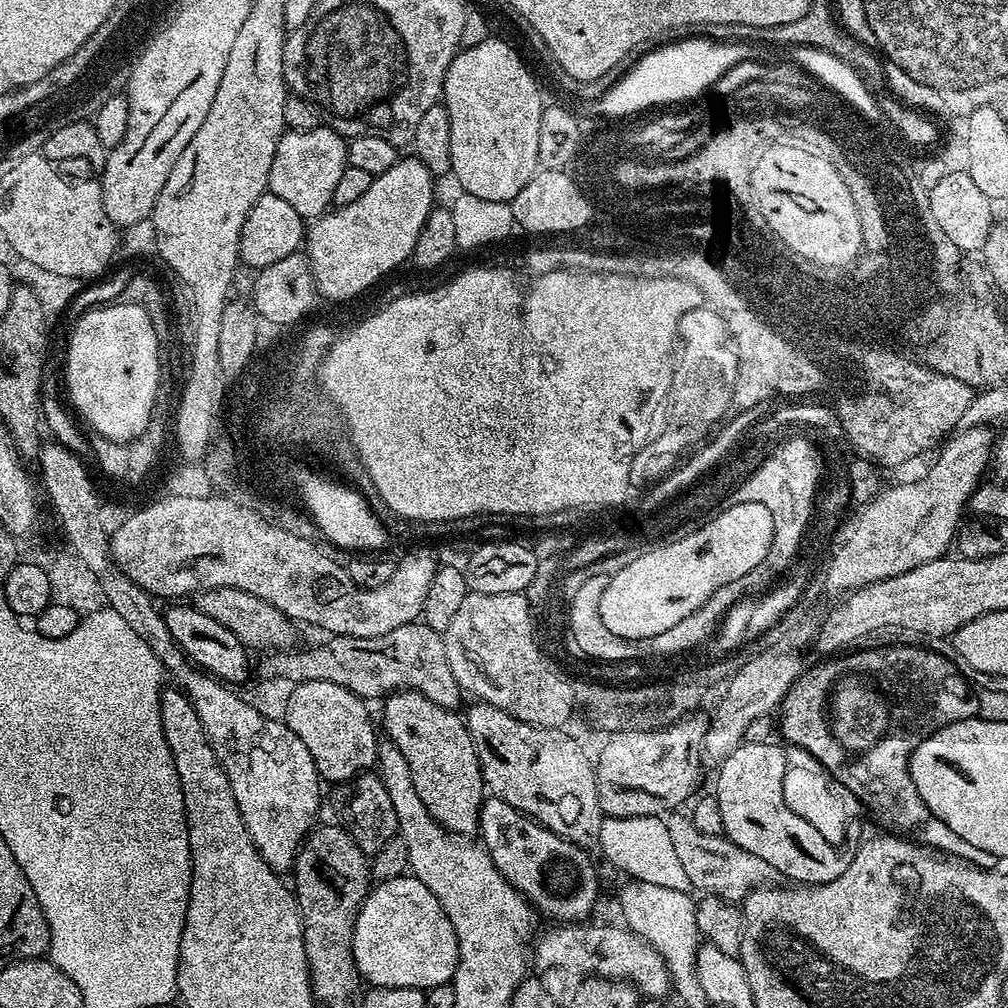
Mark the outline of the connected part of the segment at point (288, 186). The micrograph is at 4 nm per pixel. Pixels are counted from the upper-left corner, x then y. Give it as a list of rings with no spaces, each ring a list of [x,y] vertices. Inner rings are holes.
[[[327,126],[310,128],[308,130],[288,130],[280,137],[278,146],[274,150],[274,162],[270,162],[268,175],[268,191],[274,193],[282,202],[287,202],[293,210],[305,218],[323,216],[333,207],[332,199],[338,181],[342,178],[342,170],[348,168],[348,145],[345,137]]]

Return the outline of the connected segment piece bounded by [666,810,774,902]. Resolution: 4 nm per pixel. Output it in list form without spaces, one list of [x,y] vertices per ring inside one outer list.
[[[676,810],[667,817],[666,823],[670,830],[670,842],[674,842],[674,850],[682,862],[682,870],[686,870],[686,878],[690,878],[693,889],[704,894],[721,896],[724,900],[743,901],[751,894],[752,889],[767,885],[773,879],[772,867],[762,858],[742,850],[733,840],[721,834],[702,834],[698,826],[694,826],[691,815]]]

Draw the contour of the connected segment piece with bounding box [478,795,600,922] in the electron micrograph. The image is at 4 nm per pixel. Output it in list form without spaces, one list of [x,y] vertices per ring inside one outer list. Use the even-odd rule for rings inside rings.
[[[489,795],[480,805],[479,839],[485,848],[492,854],[494,866],[506,878],[506,882],[519,892],[524,893],[529,904],[541,917],[549,916],[552,922],[584,922],[592,912],[596,899],[600,896],[600,876],[592,865],[592,860],[585,849],[580,848],[574,842],[554,834],[550,829],[543,828],[541,824],[514,810],[510,802],[502,802],[502,798]]]

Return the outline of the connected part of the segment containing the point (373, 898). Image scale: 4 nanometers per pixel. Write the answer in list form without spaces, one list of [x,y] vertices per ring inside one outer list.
[[[405,874],[379,881],[369,891],[356,915],[352,953],[361,977],[373,988],[427,990],[451,981],[458,966],[458,938],[438,898],[421,880]]]

